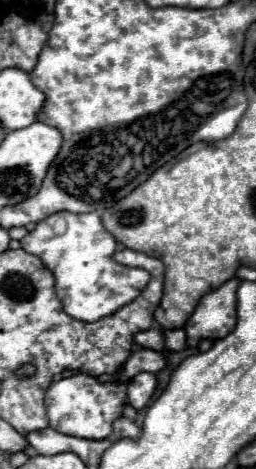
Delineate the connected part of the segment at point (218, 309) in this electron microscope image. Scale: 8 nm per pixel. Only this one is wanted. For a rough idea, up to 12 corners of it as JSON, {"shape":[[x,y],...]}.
{"shape":[[232,277],[200,299],[184,327],[190,347],[234,329]]}

